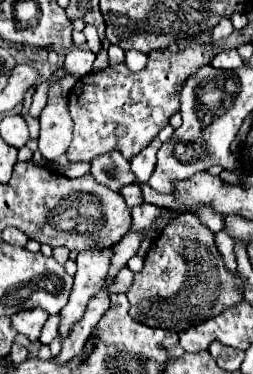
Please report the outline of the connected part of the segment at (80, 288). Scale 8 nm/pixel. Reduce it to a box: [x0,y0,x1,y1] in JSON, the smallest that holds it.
[59,248,111,340]

